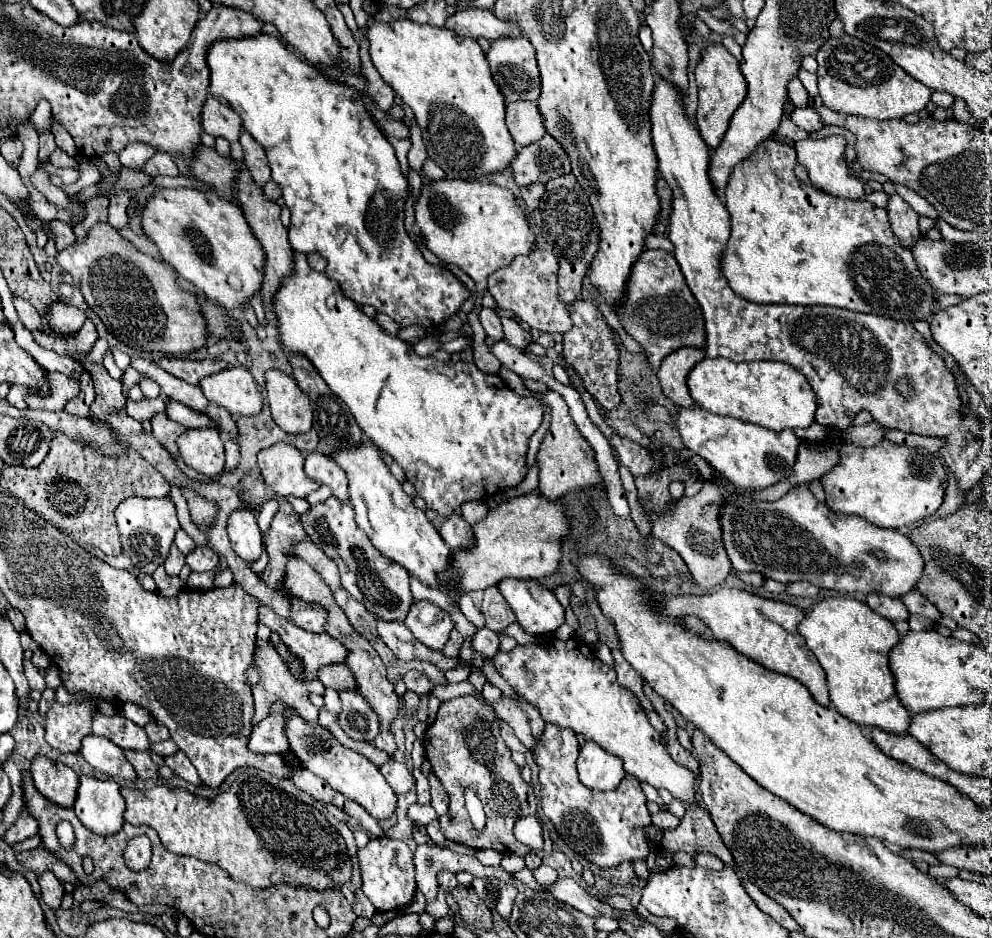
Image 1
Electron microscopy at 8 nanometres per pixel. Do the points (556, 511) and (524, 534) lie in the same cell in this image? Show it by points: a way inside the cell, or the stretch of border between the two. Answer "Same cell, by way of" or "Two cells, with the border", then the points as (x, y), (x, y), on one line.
Same cell, by way of (539, 522)

